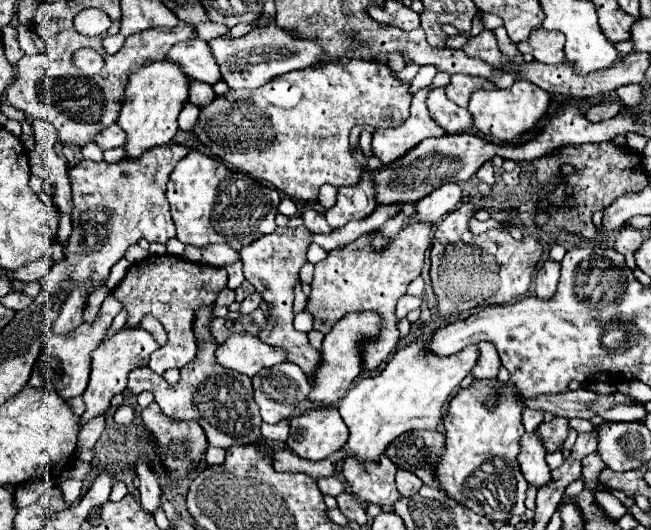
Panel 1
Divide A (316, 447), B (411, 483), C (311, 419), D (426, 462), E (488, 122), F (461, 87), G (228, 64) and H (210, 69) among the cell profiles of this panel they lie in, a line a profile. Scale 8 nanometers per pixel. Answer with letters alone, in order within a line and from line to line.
A C
B
D
E
F
G
H

